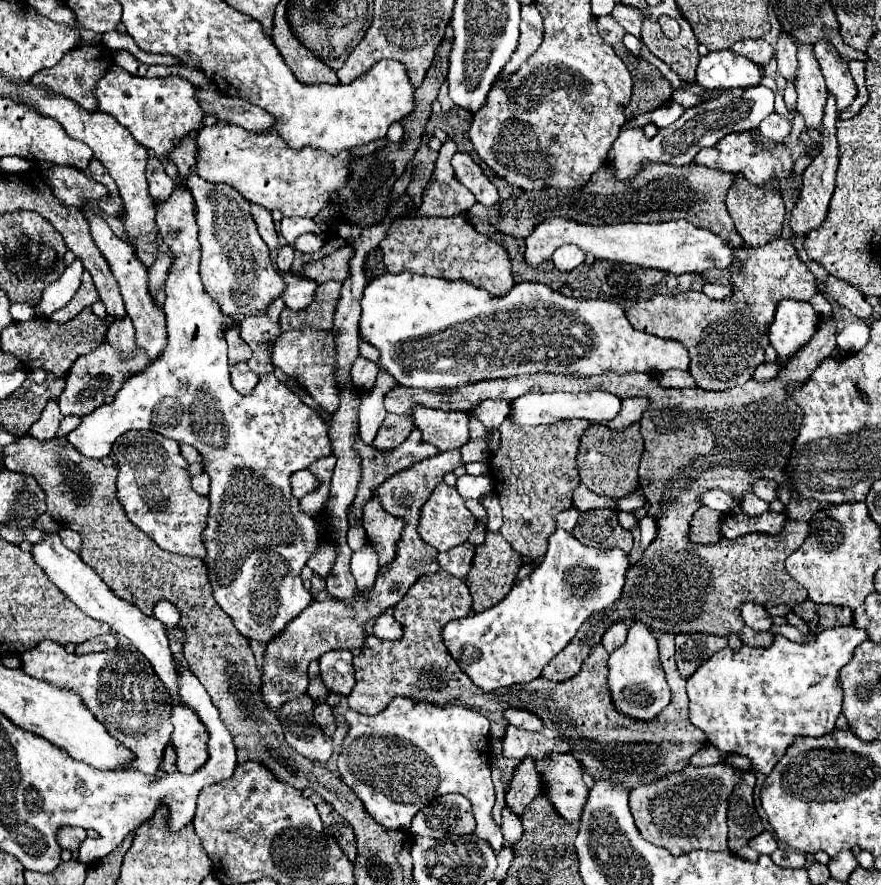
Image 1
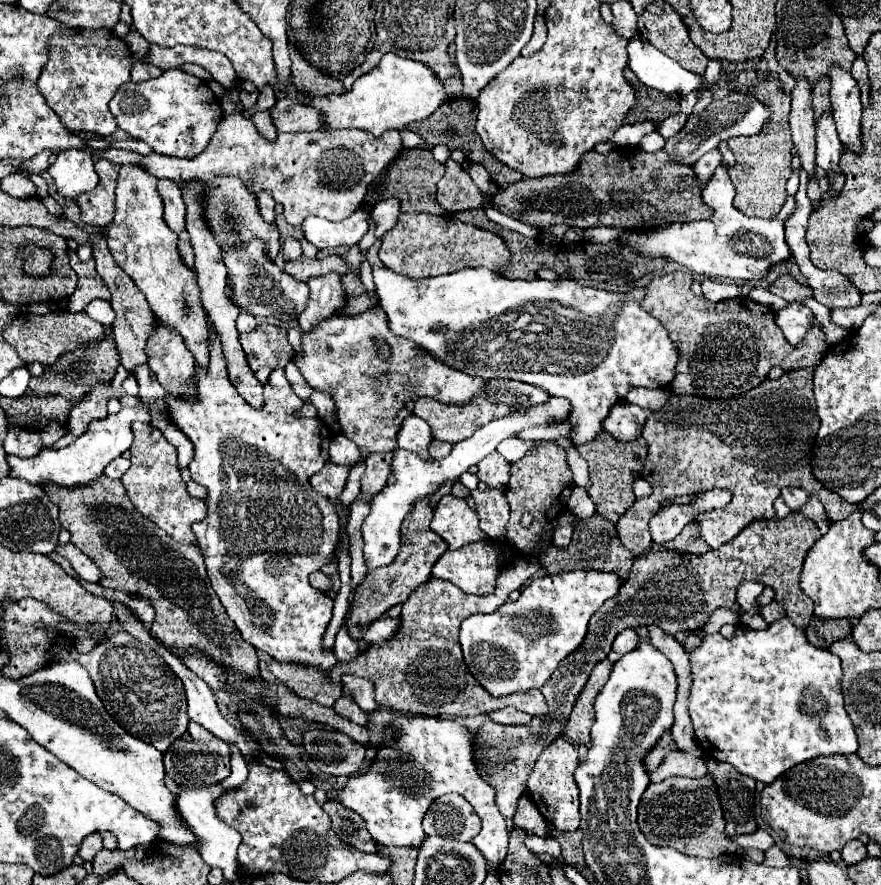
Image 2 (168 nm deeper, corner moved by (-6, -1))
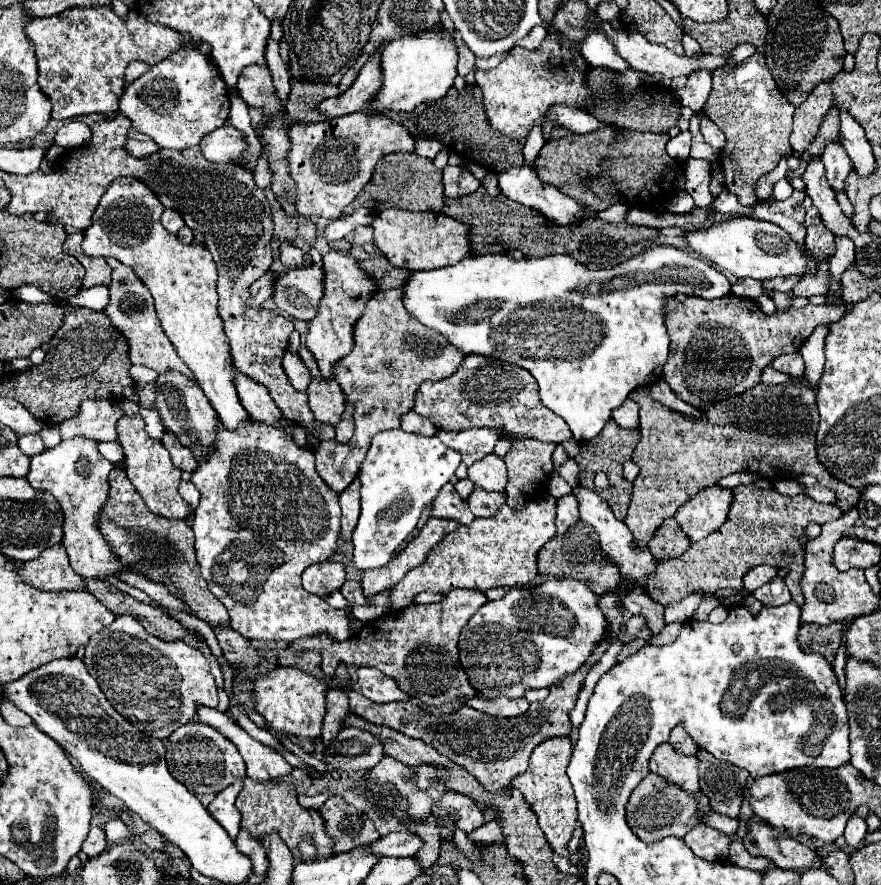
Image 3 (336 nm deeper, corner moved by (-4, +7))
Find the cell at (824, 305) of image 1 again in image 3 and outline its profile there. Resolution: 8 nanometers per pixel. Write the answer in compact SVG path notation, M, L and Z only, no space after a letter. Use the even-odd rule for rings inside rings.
M819 324L817 330L807 338L805 346L801 348L801 356L805 360L805 380L809 380L809 384L817 384L821 370L823 370L823 344L825 344L825 336L829 334L827 330L831 328L831 324Z

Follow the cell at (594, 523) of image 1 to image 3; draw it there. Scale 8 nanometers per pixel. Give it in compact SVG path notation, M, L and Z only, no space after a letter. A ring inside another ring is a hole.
M577 522L565 536L553 536L537 554L537 568L539 574L543 576L571 576L577 580L585 580L589 582L589 586L593 588L595 594L603 596L609 590L615 590L617 584L621 582L621 574L619 574L619 566L605 556L605 552L599 546L599 538L595 534L595 530L591 526L587 526L585 522Z

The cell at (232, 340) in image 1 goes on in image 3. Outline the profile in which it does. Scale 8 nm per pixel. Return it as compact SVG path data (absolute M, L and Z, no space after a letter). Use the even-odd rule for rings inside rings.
M265 274L261 276L259 280L255 280L251 284L251 296L249 296L249 306L255 308L255 306L261 306L267 298L271 298L271 292L273 292L273 280L275 280L275 274Z

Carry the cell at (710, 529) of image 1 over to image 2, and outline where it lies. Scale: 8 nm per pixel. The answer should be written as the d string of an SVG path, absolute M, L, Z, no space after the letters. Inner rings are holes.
M689 522L673 540L663 542L663 544L653 544L651 550L655 550L655 552L675 550L679 554L705 554L705 552L709 552L709 546L701 540L697 524Z

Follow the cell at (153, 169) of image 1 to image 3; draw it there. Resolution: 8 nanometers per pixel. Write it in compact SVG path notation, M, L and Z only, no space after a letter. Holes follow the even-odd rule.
M173 208L163 212L163 216L161 216L161 224L163 224L171 234L177 234L177 232L185 226L185 222L183 222L181 214L179 214L177 210L173 210Z

